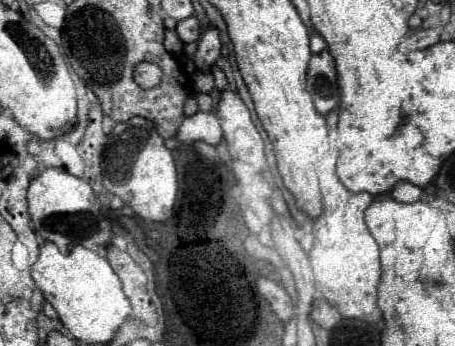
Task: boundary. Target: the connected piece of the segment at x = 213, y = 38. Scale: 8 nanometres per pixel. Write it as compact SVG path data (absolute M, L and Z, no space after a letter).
M209 26L199 42L197 42L197 52L193 60L198 71L209 72L211 66L215 64L215 60L221 56L221 39L219 30L215 26Z

